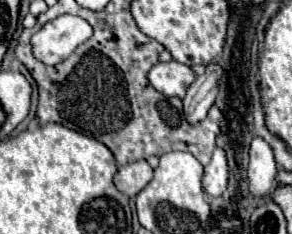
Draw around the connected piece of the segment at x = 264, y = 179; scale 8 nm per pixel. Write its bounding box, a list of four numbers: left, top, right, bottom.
[248,137,276,197]

